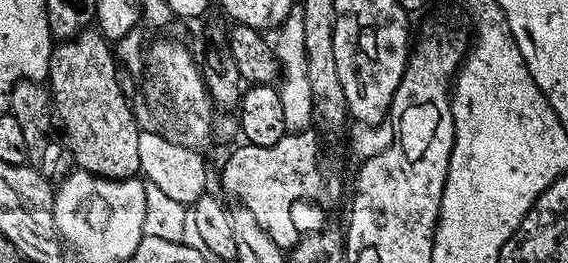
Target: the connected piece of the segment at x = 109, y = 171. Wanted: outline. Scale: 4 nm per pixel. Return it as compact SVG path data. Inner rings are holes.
M89 28L83 29L73 39L55 45L50 56L47 76L56 116L68 136L66 145L73 155L75 165L92 175L110 180L132 178L140 172L138 151L140 124L137 124L128 104L127 94L121 90L120 74L119 71L116 72L116 66L118 67L118 62L109 41L97 29Z

